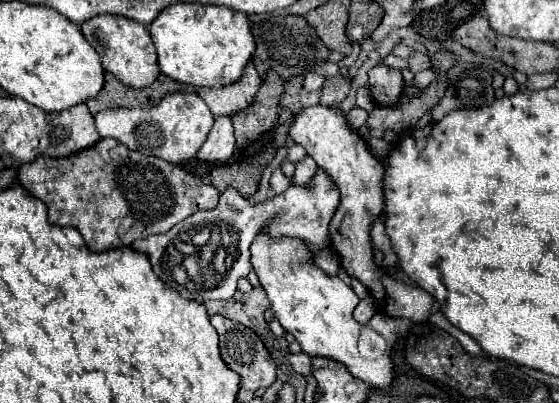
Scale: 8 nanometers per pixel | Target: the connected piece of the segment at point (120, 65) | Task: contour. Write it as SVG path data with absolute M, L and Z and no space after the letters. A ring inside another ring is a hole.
M95 16L81 24L81 34L91 46L103 46L101 64L107 72L111 72L119 82L131 88L145 88L155 82L159 74L157 52L151 42L151 36L143 24L137 24L129 18L121 16ZM101 38L101 40L99 40Z

